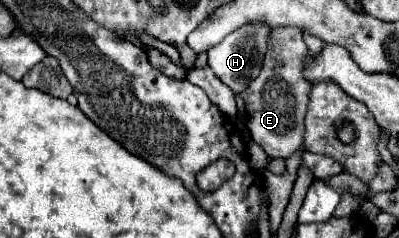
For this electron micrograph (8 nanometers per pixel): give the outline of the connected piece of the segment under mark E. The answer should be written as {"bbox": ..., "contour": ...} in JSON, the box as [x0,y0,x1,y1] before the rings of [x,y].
{"bbox":[235,28,311,158],"contour":[[[277,28],[271,32],[271,36],[277,40],[273,48],[267,50],[265,60],[263,60],[263,70],[261,74],[241,92],[235,94],[237,100],[237,110],[241,120],[247,124],[253,140],[263,146],[263,150],[271,158],[289,158],[303,146],[303,136],[305,136],[305,112],[309,104],[309,94],[311,94],[311,84],[303,80],[303,58],[307,52],[303,32],[297,28]]]}

